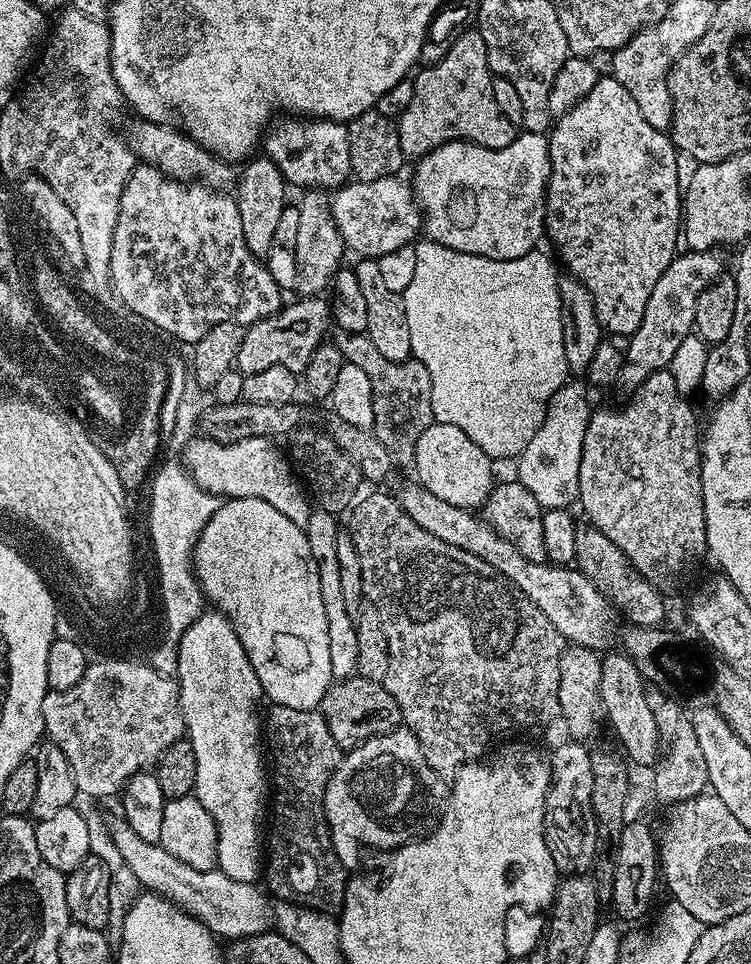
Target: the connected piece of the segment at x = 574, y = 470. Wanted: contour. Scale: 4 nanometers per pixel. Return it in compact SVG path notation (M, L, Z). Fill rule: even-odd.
M570 380L560 387L548 400L542 426L535 432L526 450L517 457L517 480L546 510L567 509L579 499L578 467L581 465L586 426L592 413L586 390L588 388L583 381Z

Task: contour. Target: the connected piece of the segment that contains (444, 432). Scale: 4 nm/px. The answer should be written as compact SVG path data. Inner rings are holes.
M434 422L426 426L422 438L418 438L414 461L415 479L423 488L430 490L430 494L450 502L450 506L476 510L485 504L494 487L492 467L492 457L474 446L474 442L470 442L470 438L466 438L466 434L458 430L458 426Z

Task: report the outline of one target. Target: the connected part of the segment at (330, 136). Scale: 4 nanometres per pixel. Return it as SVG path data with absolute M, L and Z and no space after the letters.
M319 118L280 119L263 133L262 152L274 162L274 166L278 166L293 189L335 190L349 183L352 167L347 123Z

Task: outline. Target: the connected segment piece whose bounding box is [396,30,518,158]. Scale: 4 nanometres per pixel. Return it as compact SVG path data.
M465 30L461 32L453 40L446 58L442 58L437 64L421 67L415 73L412 80L414 98L410 98L410 106L406 106L406 110L398 117L396 126L405 157L425 156L430 154L430 150L451 140L468 140L472 144L487 148L510 146L510 142L514 142L514 138L518 135L518 128L517 125L510 122L510 118L506 118L506 114L502 114L502 110L498 110L498 102L494 102L493 79L486 58L486 42L482 42L480 31Z

